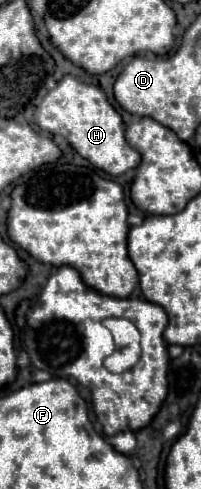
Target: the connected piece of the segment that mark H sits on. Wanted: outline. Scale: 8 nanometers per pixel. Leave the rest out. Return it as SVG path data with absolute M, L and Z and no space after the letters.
M65 75L55 89L51 89L39 103L33 121L47 133L63 135L69 139L73 149L89 159L95 167L109 175L123 175L127 169L139 165L141 155L125 141L125 129L121 115L111 107L107 95L99 85L83 83L73 75Z

